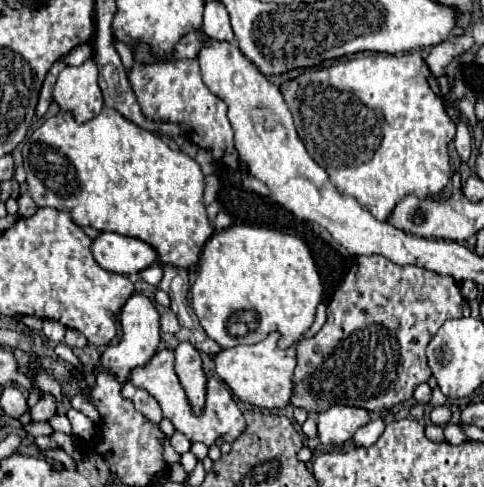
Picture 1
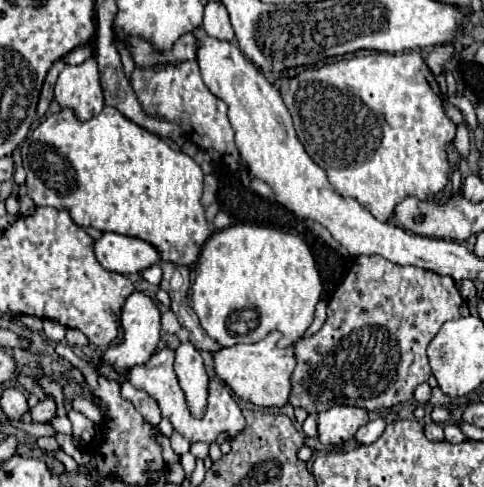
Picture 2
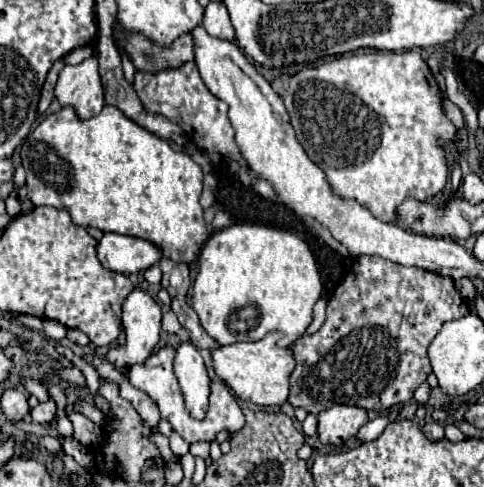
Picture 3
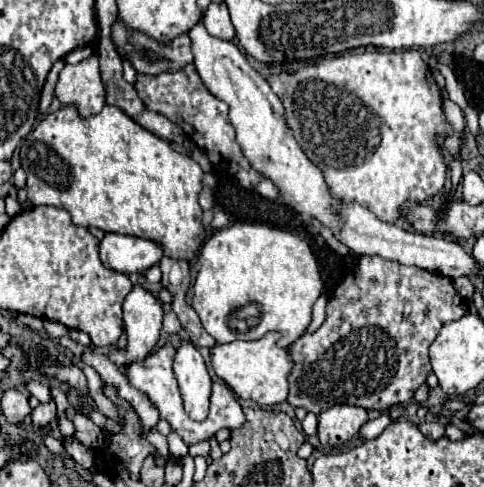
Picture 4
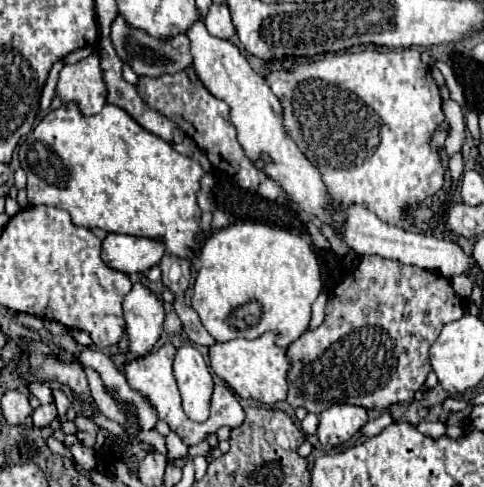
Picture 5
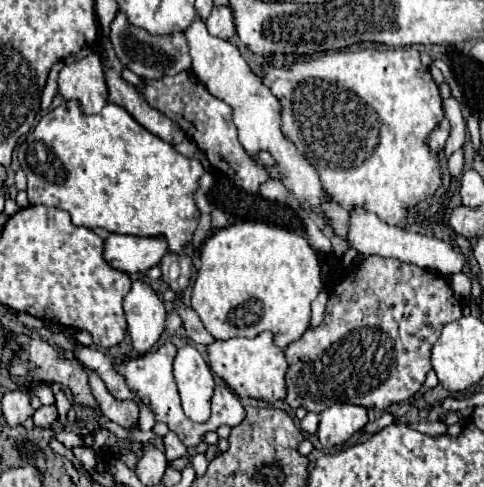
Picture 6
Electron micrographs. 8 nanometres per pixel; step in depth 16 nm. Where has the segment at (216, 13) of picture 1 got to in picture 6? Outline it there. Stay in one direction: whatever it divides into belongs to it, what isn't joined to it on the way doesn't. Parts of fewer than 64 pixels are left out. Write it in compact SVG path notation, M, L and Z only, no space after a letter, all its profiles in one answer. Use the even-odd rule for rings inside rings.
M212 6L212 12L206 20L206 28L212 36L230 40L236 34L232 18L230 18L230 8L228 6Z

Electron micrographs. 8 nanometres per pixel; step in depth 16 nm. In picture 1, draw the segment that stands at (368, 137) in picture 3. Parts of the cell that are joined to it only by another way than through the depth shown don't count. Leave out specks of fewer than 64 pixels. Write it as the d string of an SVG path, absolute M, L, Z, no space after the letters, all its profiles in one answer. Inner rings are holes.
M408 52L402 56L364 54L350 62L336 62L316 72L304 70L298 78L284 82L282 92L294 116L300 140L304 140L310 156L324 166L336 188L354 196L376 220L386 220L404 196L434 196L450 182L452 168L448 144L456 134L456 124L446 114L438 82L420 52Z

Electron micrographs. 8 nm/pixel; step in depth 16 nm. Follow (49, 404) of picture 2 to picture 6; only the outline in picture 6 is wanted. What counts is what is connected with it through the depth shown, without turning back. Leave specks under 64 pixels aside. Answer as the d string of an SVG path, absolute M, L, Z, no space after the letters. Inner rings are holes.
M50 404L50 406L40 406L40 408L34 412L34 416L32 416L32 420L34 420L34 424L36 424L38 428L50 428L56 418L58 418L58 412L56 412L56 406L54 406L54 404Z

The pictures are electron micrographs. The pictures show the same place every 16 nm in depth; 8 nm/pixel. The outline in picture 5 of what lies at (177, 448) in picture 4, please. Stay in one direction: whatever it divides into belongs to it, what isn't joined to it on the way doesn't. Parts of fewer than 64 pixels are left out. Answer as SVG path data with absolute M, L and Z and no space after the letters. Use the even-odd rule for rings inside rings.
M170 432L166 436L168 442L168 458L176 460L176 458L184 458L188 454L188 446L180 440L180 436L176 436L176 432Z

